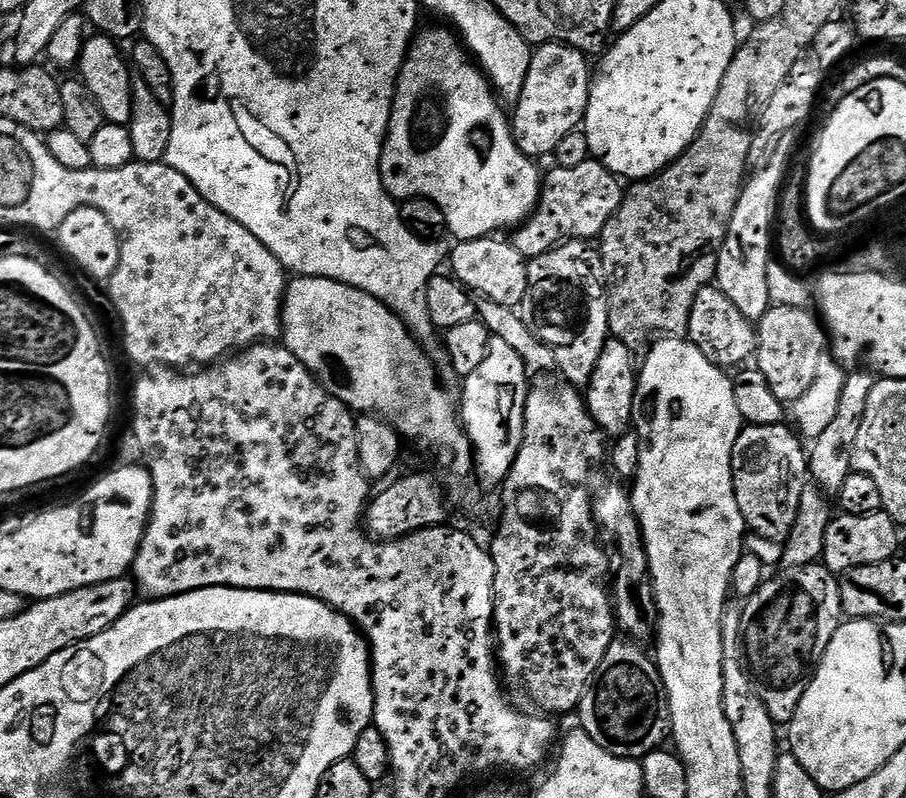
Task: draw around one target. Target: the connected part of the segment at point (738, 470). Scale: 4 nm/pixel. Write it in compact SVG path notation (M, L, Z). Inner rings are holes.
M787 423L741 427L738 442L734 442L732 477L738 510L747 531L753 536L783 545L794 530L794 518L798 516L802 490L810 484L808 452L801 437Z

